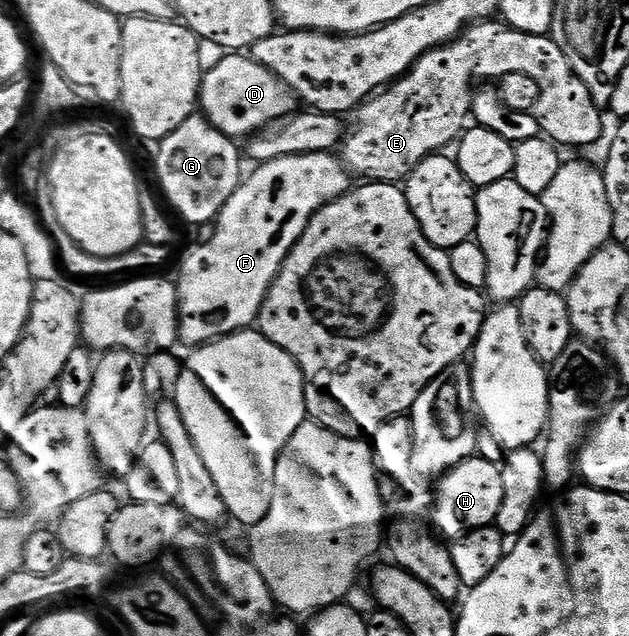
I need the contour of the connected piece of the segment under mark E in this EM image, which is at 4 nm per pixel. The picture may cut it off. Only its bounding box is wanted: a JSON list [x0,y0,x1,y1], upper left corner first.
[338,21,603,183]

